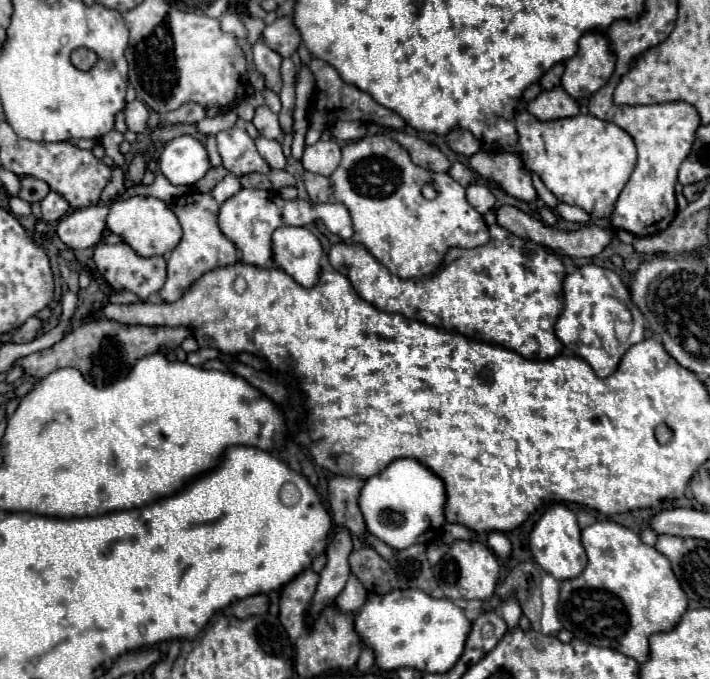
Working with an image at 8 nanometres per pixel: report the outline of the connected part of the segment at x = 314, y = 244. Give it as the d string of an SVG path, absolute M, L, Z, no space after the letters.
M282 226L272 234L272 262L292 276L298 284L310 288L318 282L322 246L308 228Z

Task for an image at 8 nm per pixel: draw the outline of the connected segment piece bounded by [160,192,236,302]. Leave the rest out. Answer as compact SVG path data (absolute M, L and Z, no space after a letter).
M190 192L186 196L180 196L178 200L174 200L170 204L170 210L176 214L184 236L182 236L180 244L172 250L172 254L168 256L168 262L166 262L168 278L160 290L160 298L166 302L178 300L182 296L182 292L194 280L198 280L204 272L236 262L236 246L220 232L218 218L216 218L218 216L218 202L210 194Z

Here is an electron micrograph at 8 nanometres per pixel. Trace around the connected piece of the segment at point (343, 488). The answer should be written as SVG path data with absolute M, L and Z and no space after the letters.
M334 476L328 480L328 500L330 500L334 526L348 528L359 540L366 532L362 512L358 508L358 494L360 494L362 484L364 480L358 476L354 478Z

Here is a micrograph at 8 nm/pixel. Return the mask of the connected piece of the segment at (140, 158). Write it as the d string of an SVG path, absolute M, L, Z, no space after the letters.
M136 152L128 164L128 172L126 172L126 180L130 182L136 182L140 184L142 178L144 178L144 172L146 172L146 160L144 160L144 154L142 152Z

